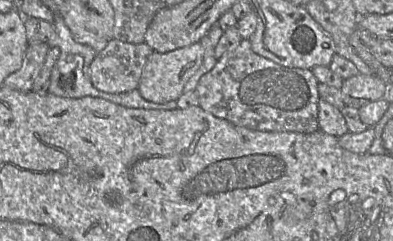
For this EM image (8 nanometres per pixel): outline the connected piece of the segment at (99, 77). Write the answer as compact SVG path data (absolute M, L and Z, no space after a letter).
M108 41L90 65L92 85L103 92L124 93L138 88L143 68L154 50L146 43Z

